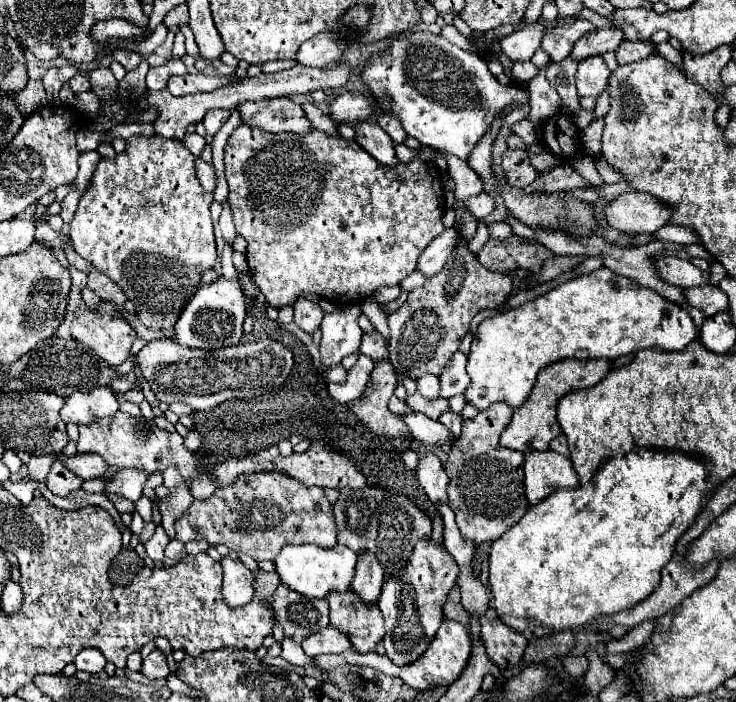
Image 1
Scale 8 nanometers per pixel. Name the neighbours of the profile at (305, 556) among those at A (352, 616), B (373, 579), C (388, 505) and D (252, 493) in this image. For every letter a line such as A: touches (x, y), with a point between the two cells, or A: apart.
A: touches (338, 593)
B: touches (354, 571)
C: touches (348, 547)
D: touches (305, 543)

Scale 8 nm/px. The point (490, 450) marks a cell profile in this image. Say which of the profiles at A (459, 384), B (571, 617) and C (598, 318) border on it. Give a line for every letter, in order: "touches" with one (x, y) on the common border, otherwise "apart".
A: apart
B: touches (510, 526)
C: touches (495, 403)

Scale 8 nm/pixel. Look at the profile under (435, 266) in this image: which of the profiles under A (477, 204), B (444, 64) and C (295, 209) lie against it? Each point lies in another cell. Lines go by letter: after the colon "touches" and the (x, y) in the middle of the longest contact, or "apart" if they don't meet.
A: apart
B: apart
C: touches (426, 247)

